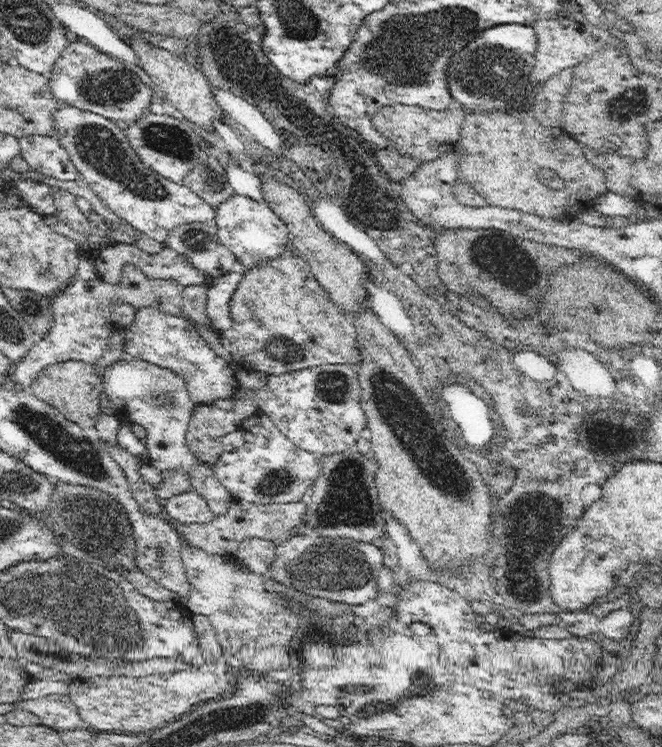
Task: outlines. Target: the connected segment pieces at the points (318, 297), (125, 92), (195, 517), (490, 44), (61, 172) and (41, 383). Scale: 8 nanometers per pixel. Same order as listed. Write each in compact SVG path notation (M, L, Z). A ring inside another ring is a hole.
M293 253L292 256L278 254L278 256L272 256L272 258L264 258L260 262L248 263L237 285L237 290L234 290L229 306L231 328L229 331L221 333L220 339L226 351L231 353L233 361L240 363L247 371L256 371L268 376L270 374L290 373L294 370L306 369L323 364L349 364L353 366L361 360L356 348L355 328L350 320L349 314L345 312L344 306L338 305L338 302L334 301L334 296L326 288L322 287L322 284L318 283L317 278L312 274L309 262L303 256L296 256Z
M79 40L67 42L58 54L47 75L53 95L58 101L77 105L80 110L99 114L104 118L131 122L148 110L152 89L142 82L122 60L111 58L90 44Z
M192 490L165 499L163 505L165 514L169 518L182 522L207 523L214 518L206 502L196 493L192 493Z
M497 24L480 33L480 36L454 56L449 64L447 79L455 104L463 105L466 110L474 108L476 111L478 94L490 94L498 100L502 98L503 104L516 100L528 84L528 76L534 66L534 46L534 29L524 24Z
M30 135L19 138L21 153L31 170L52 176L58 180L76 180L79 170L68 151L53 135Z
M74 360L58 362L49 365L34 376L27 388L40 400L51 404L60 411L68 420L75 422L82 429L88 429L94 427L103 414L100 411L100 401L98 400L98 396L103 392L103 374L103 370L91 363Z

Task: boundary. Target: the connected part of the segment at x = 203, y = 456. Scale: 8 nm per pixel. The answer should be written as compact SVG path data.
M239 386L242 390L242 396L232 397L232 410L220 409L213 404L196 405L194 413L185 431L186 447L201 463L204 462L211 468L221 459L224 452L223 437L226 434L235 432L241 428L242 422L250 415L260 411L259 404L256 402L255 390L253 386Z

